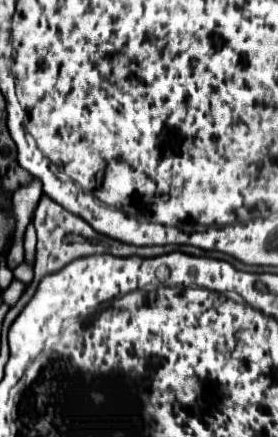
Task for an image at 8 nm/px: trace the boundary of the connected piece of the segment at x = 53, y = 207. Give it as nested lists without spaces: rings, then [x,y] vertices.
[[[42,195],[36,213],[34,213],[34,227],[38,233],[38,245],[36,245],[36,261],[34,261],[34,281],[26,287],[26,291],[22,293],[20,301],[16,303],[16,309],[20,309],[24,303],[28,303],[28,299],[34,295],[38,283],[42,277],[56,273],[58,269],[66,267],[68,263],[72,263],[78,257],[84,255],[94,255],[94,253],[110,253],[112,247],[112,239],[106,235],[96,233],[84,219],[72,215],[70,211],[66,211],[62,205],[58,205],[56,201],[52,201],[50,197]]]

